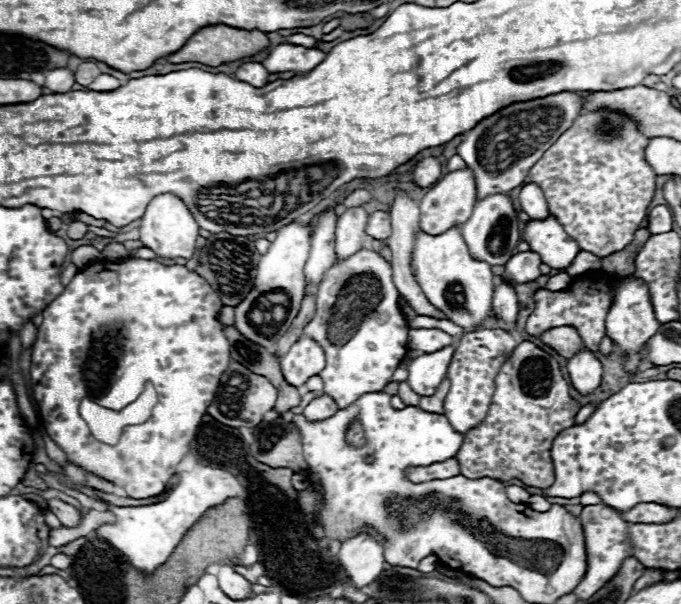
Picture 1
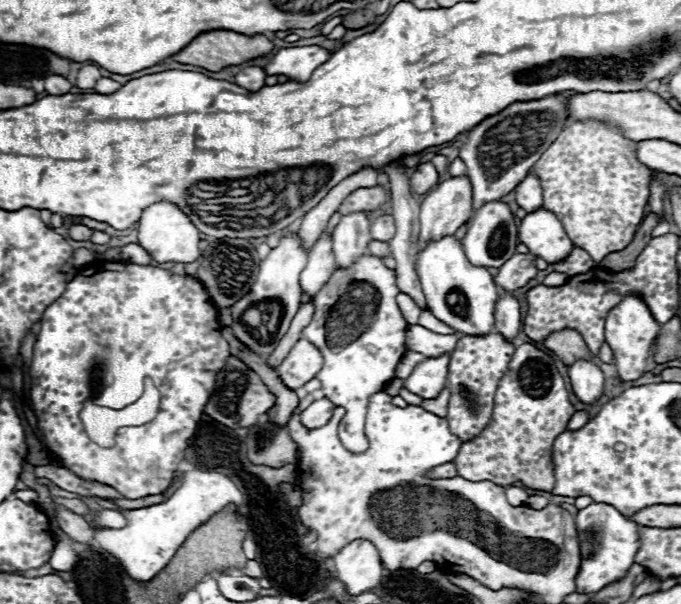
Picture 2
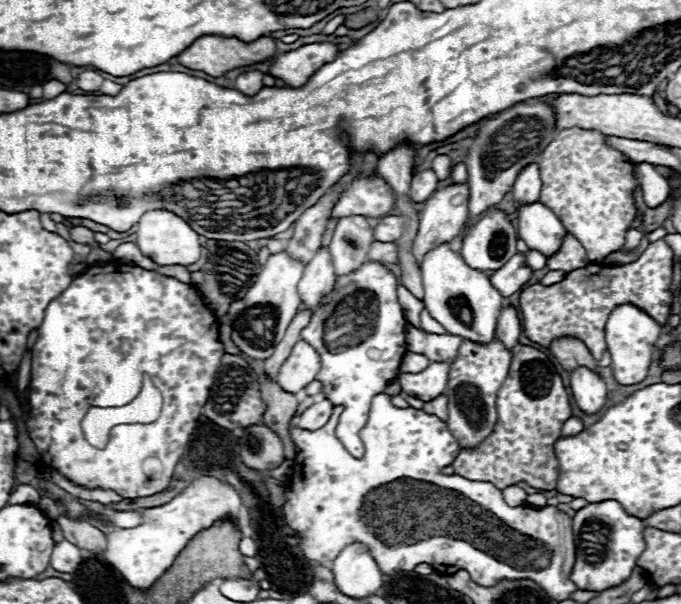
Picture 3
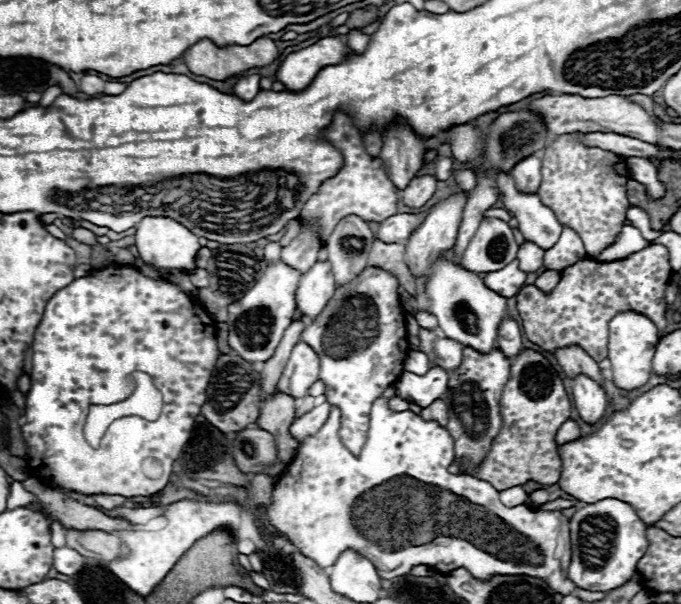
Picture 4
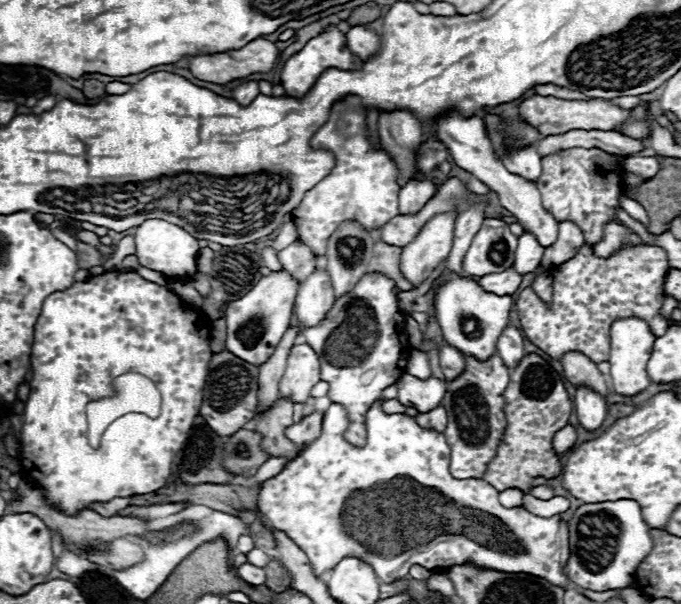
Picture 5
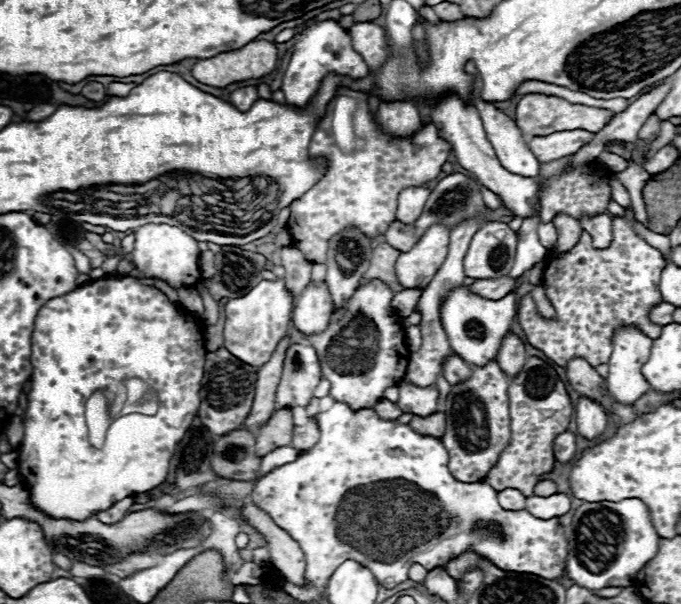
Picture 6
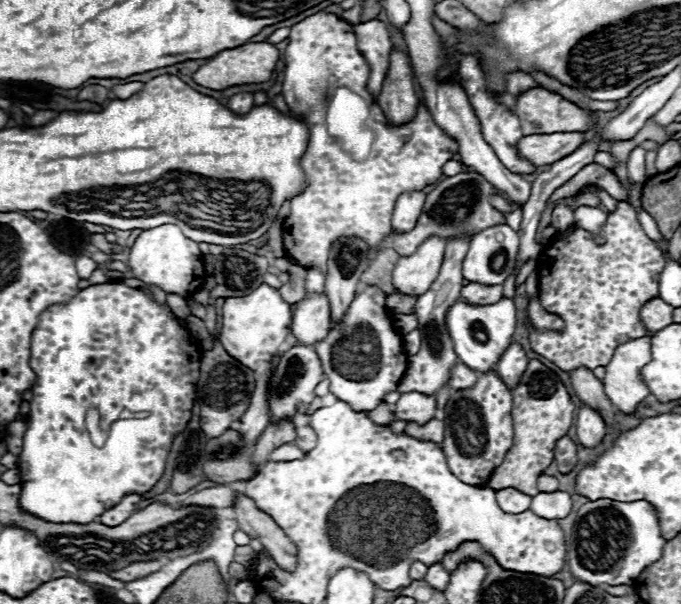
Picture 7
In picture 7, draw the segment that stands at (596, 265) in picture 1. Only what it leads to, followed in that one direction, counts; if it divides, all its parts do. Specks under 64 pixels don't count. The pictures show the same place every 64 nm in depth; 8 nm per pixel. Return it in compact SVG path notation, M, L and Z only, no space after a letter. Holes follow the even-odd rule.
M556 206L556 210L552 212L552 226L562 234L566 232L570 226L574 226L574 214L568 206Z

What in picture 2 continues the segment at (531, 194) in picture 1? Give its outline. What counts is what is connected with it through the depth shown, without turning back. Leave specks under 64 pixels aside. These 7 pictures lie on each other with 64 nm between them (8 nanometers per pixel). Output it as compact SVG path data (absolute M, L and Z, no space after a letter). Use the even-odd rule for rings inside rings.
M528 174L518 186L516 186L516 202L526 212L536 212L542 208L542 186L534 174Z

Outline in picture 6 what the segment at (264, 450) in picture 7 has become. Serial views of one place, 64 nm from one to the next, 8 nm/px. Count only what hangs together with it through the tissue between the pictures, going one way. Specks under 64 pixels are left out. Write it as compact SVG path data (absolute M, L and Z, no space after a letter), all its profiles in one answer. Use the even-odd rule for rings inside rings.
M290 408L274 410L272 416L268 418L268 422L258 428L256 454L266 456L268 452L272 452L272 450L276 450L280 446L290 446L292 428L294 428L292 410Z

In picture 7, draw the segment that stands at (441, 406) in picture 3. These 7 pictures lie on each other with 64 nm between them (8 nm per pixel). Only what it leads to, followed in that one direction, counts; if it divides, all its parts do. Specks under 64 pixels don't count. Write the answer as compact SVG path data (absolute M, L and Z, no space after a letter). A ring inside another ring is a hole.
M428 420L426 424L416 424L416 422L408 422L406 424L406 434L414 434L414 438L426 438L432 442L442 442L444 438L444 422L442 420Z

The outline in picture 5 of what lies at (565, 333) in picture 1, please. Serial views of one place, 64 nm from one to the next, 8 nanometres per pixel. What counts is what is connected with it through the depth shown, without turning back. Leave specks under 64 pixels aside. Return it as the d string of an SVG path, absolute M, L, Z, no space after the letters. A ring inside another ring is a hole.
M568 352L562 356L560 364L562 364L564 376L570 384L590 386L592 390L598 390L598 394L602 394L606 398L608 384L604 380L604 376L600 374L596 362L592 362L588 356L584 356L582 352Z

